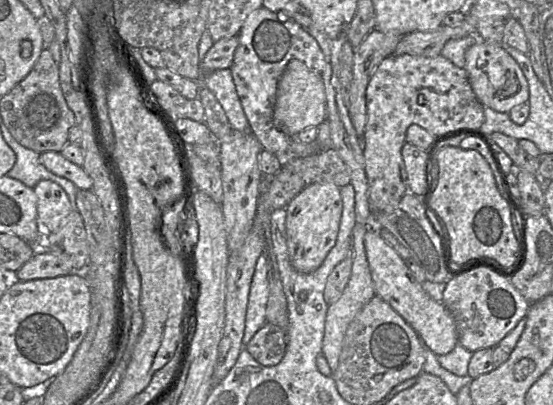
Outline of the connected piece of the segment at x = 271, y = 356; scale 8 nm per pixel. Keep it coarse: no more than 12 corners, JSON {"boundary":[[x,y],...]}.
{"boundary":[[266,322],[245,346],[263,366],[276,366],[287,329]]}

